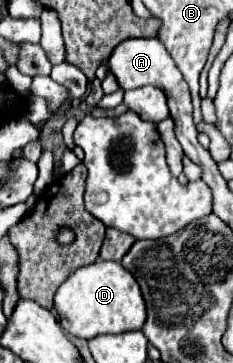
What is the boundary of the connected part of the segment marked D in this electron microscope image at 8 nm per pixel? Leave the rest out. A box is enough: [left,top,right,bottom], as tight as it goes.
[54,260,146,338]

